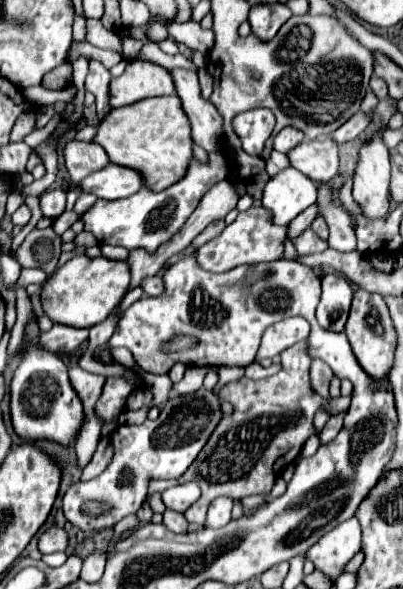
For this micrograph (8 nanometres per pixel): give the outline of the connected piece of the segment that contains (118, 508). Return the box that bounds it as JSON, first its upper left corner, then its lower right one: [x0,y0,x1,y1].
[64,389,222,531]

